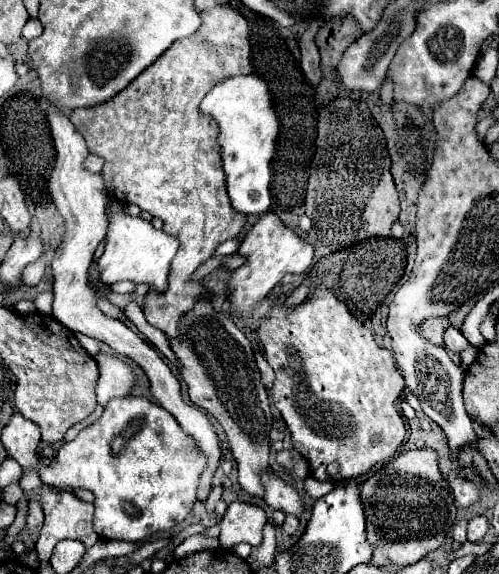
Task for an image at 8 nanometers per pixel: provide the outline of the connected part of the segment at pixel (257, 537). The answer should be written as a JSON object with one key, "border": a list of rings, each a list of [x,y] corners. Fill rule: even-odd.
{"border":[[[235,501],[227,507],[225,517],[221,521],[219,543],[223,549],[231,549],[237,543],[249,543],[257,547],[261,545],[265,523],[267,515],[261,507]]]}

